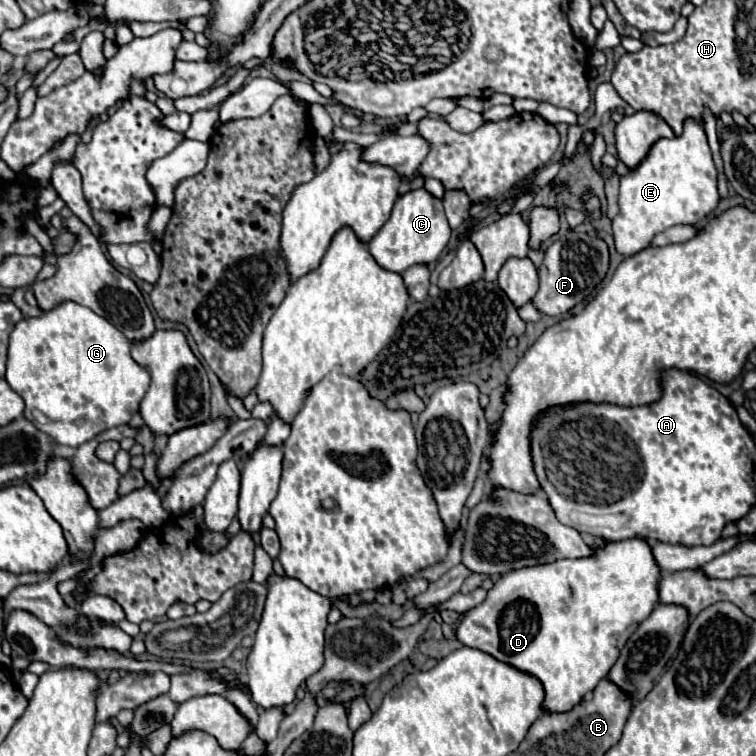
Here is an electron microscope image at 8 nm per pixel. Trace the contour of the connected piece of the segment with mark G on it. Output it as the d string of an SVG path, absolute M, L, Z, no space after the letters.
M63 301L39 317L23 317L9 339L9 359L5 381L25 401L25 417L55 443L79 447L99 433L129 423L149 389L149 369L133 361L127 337L91 309Z

